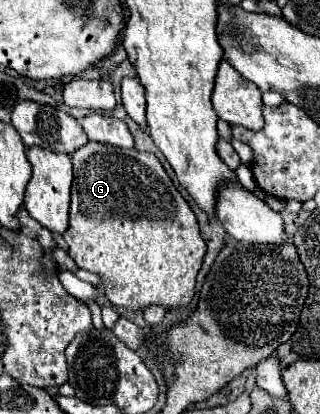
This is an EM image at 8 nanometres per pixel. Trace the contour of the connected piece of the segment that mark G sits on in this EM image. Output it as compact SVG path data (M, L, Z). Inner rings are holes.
M87 142L71 156L73 186L69 228L63 232L63 238L69 244L69 256L79 268L95 272L103 278L105 296L115 306L143 310L149 304L159 304L165 308L189 304L195 290L195 276L201 268L207 246L199 234L193 210L173 186L157 156L135 148L123 150L97 142Z

